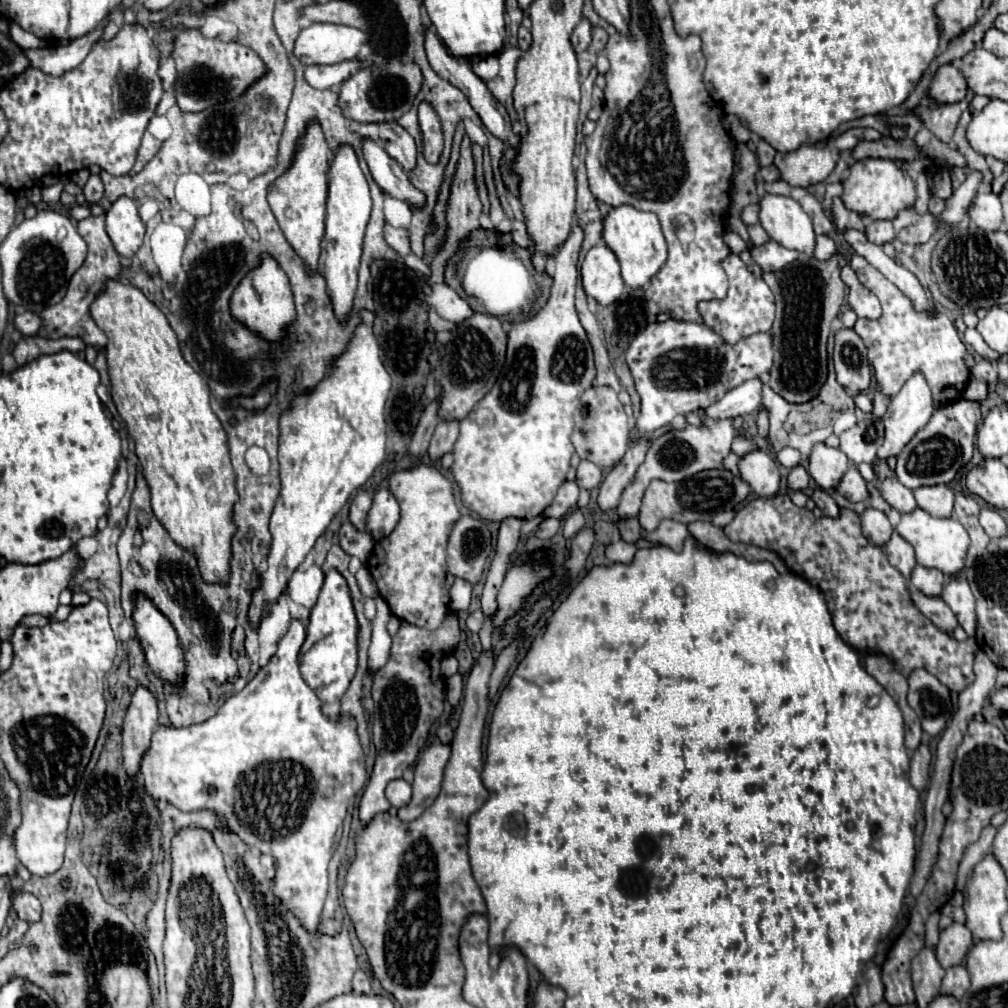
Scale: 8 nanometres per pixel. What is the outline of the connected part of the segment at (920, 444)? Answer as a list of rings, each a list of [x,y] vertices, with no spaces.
[[[960,398],[956,402],[940,406],[928,424],[914,434],[914,438],[906,444],[906,448],[898,456],[896,464],[896,476],[898,480],[908,488],[918,486],[934,486],[934,484],[948,484],[956,472],[966,466],[972,458],[974,440],[976,440],[976,426],[982,418],[978,400],[966,400]]]

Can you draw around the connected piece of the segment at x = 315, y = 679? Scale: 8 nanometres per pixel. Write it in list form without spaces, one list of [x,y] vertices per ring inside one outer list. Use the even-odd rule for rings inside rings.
[[[330,570],[326,574],[320,598],[310,612],[308,636],[300,650],[300,672],[306,684],[316,692],[316,696],[330,704],[344,696],[356,674],[358,662],[358,620],[352,606],[350,590],[344,576],[338,570]]]

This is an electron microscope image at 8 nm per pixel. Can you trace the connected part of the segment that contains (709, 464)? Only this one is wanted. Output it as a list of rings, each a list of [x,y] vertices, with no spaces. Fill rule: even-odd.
[[[702,412],[700,418],[704,420],[702,428],[688,426],[684,432],[668,432],[646,454],[644,464],[638,468],[634,480],[628,484],[628,488],[622,492],[620,504],[618,504],[618,518],[638,518],[638,508],[644,496],[644,490],[652,480],[664,480],[664,482],[676,482],[684,480],[688,476],[694,476],[696,472],[708,470],[708,468],[720,468],[722,460],[730,452],[730,444],[736,438],[736,432],[732,428],[732,420],[708,420]]]

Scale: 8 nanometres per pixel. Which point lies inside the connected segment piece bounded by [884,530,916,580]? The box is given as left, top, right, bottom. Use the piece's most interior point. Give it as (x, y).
(900, 553)

